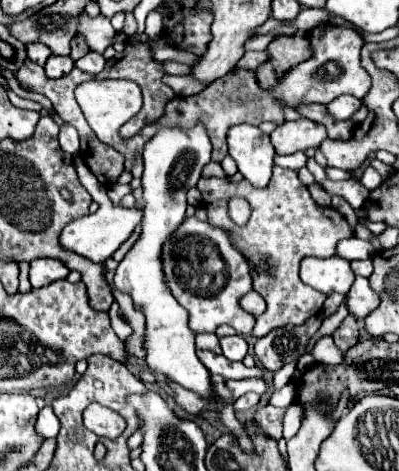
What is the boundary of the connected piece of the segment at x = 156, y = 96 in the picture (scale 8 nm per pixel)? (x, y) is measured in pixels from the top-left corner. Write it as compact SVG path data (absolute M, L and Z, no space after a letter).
M128 45L126 57L122 57L122 59L114 57L114 59L110 59L106 63L104 71L98 73L98 79L130 79L130 81L138 83L140 89L142 89L142 93L144 93L144 111L140 111L138 115L132 117L132 125L128 125L128 137L124 137L124 139L130 139L130 137L138 135L138 131L142 131L142 127L146 127L150 123L156 123L164 115L166 103L176 97L176 93L162 83L162 77L164 77L162 63L158 63L158 61L152 59L152 51L146 45Z

